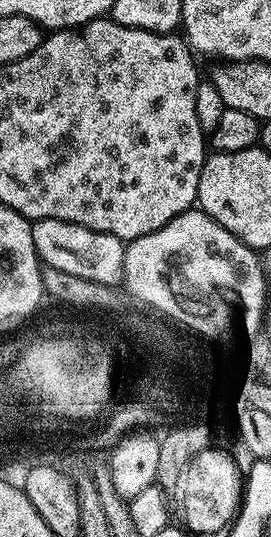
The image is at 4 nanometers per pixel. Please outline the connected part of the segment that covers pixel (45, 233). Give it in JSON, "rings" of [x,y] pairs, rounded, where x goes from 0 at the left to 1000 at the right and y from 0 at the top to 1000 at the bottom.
{"rings":[[[196,406],[144,408],[118,423],[118,438],[133,471],[148,475],[159,493],[196,495],[218,505],[258,507],[262,512],[410,536],[439,534],[454,527],[461,453],[421,438]]]}

